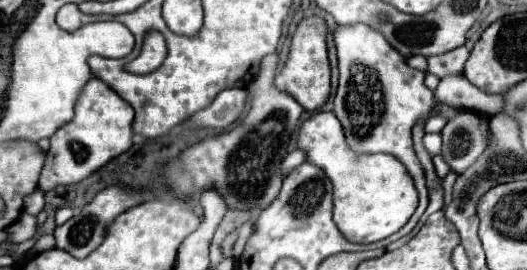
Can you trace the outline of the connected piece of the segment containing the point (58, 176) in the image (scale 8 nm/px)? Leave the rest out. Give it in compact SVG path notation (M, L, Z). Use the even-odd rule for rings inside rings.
M91 78L79 92L75 104L75 116L63 124L51 136L51 148L47 152L45 166L41 170L41 186L75 184L91 176L95 170L105 166L115 156L123 154L133 144L133 108L103 80Z

